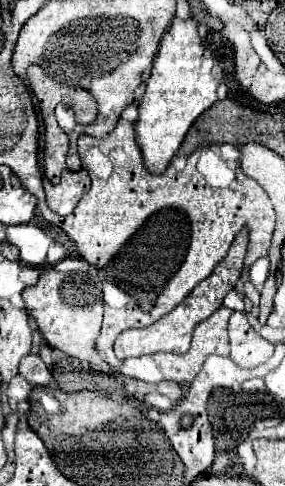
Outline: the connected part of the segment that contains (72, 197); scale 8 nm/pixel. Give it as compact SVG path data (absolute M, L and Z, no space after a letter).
M71 137L69 143L69 157L67 157L67 171L61 175L59 187L51 187L49 181L45 181L45 195L47 195L47 205L59 213L59 215L69 215L77 207L79 199L89 191L91 179L87 171L81 167L81 159L77 153L77 143L75 137Z

